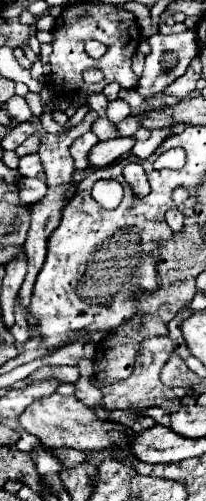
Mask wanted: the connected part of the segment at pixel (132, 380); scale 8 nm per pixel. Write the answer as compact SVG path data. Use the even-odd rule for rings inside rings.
M158 335L158 337L150 337L150 339L144 339L140 343L140 351L138 351L138 359L136 359L136 365L134 365L134 371L128 379L124 381L118 381L118 383L110 383L110 385L104 385L104 383L98 383L96 377L92 377L92 385L98 387L102 391L102 401L100 405L104 409L126 409L126 411L140 411L140 409L146 409L146 407L162 407L166 409L168 413L170 411L176 411L180 409L180 403L170 403L174 399L174 393L170 387L162 385L160 381L160 369L162 365L168 361L170 353L174 351L174 343L166 337L166 335Z

